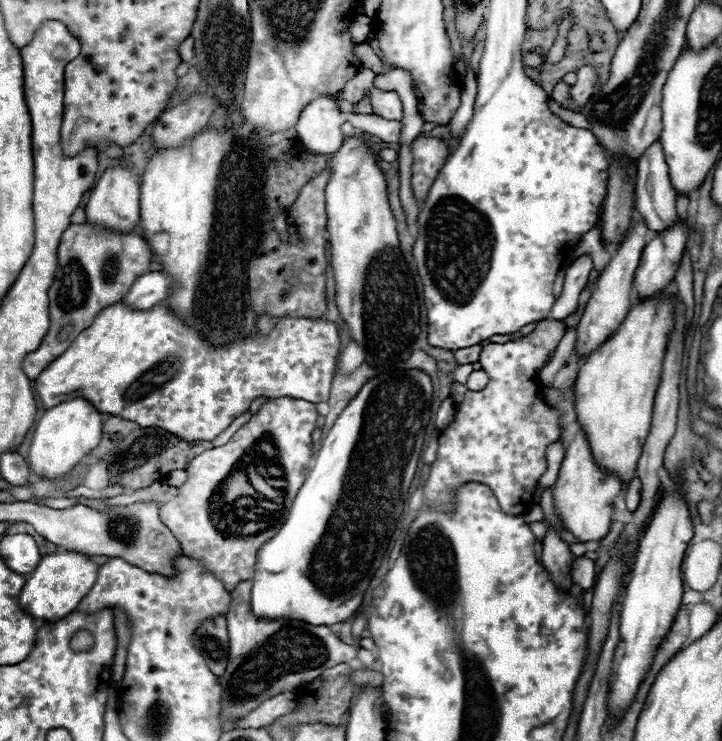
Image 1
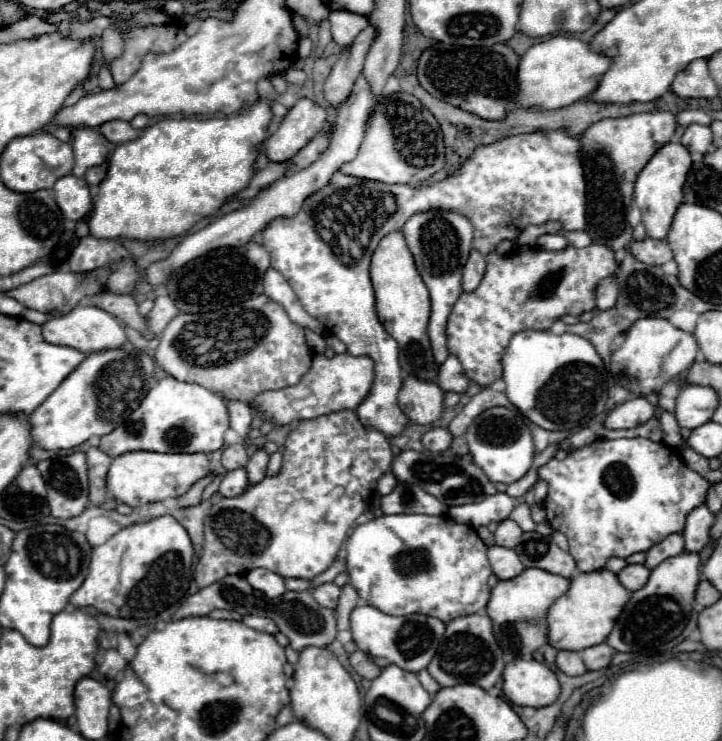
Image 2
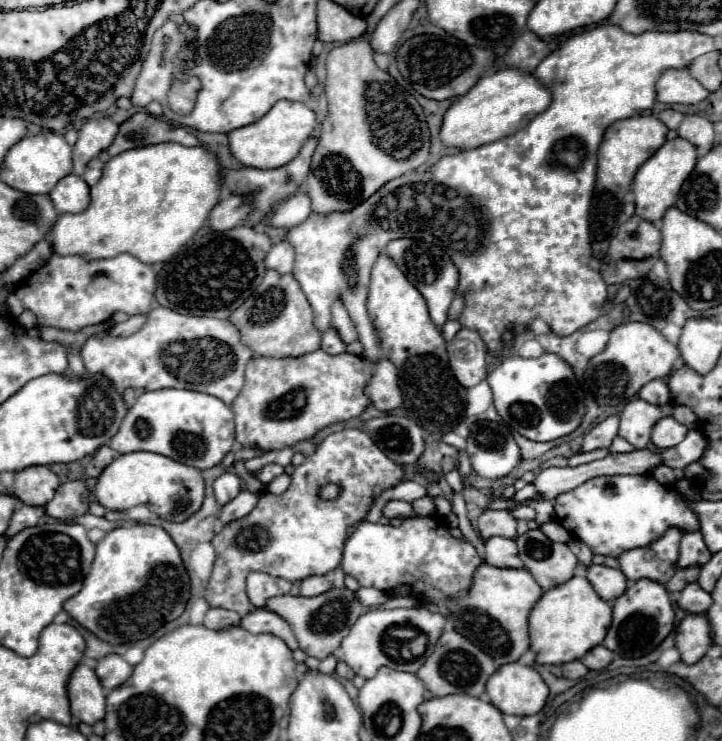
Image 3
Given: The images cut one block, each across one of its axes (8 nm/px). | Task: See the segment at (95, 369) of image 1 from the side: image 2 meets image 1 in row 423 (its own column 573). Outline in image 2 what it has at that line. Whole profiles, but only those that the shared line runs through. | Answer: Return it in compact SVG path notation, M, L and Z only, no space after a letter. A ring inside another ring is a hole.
M550 130L550 132L532 132L520 136L508 136L494 144L476 148L470 154L470 160L464 160L458 172L446 176L444 180L432 186L408 186L408 184L384 184L374 180L360 180L336 172L328 186L312 194L302 210L294 218L278 218L262 232L264 248L270 252L272 266L286 276L292 284L298 300L320 320L326 330L338 336L346 344L350 356L370 356L374 360L374 384L366 400L356 408L356 414L362 424L378 428L386 436L396 436L408 424L408 418L398 406L398 390L402 386L400 364L398 364L398 344L388 336L384 326L376 316L374 288L370 280L370 258L378 242L404 226L404 222L418 214L430 210L454 210L466 216L474 226L472 248L488 256L496 250L502 240L516 240L522 230L528 226L546 224L556 220L566 232L586 228L586 180L582 172L582 152L578 148L578 136L570 136L568 130Z

